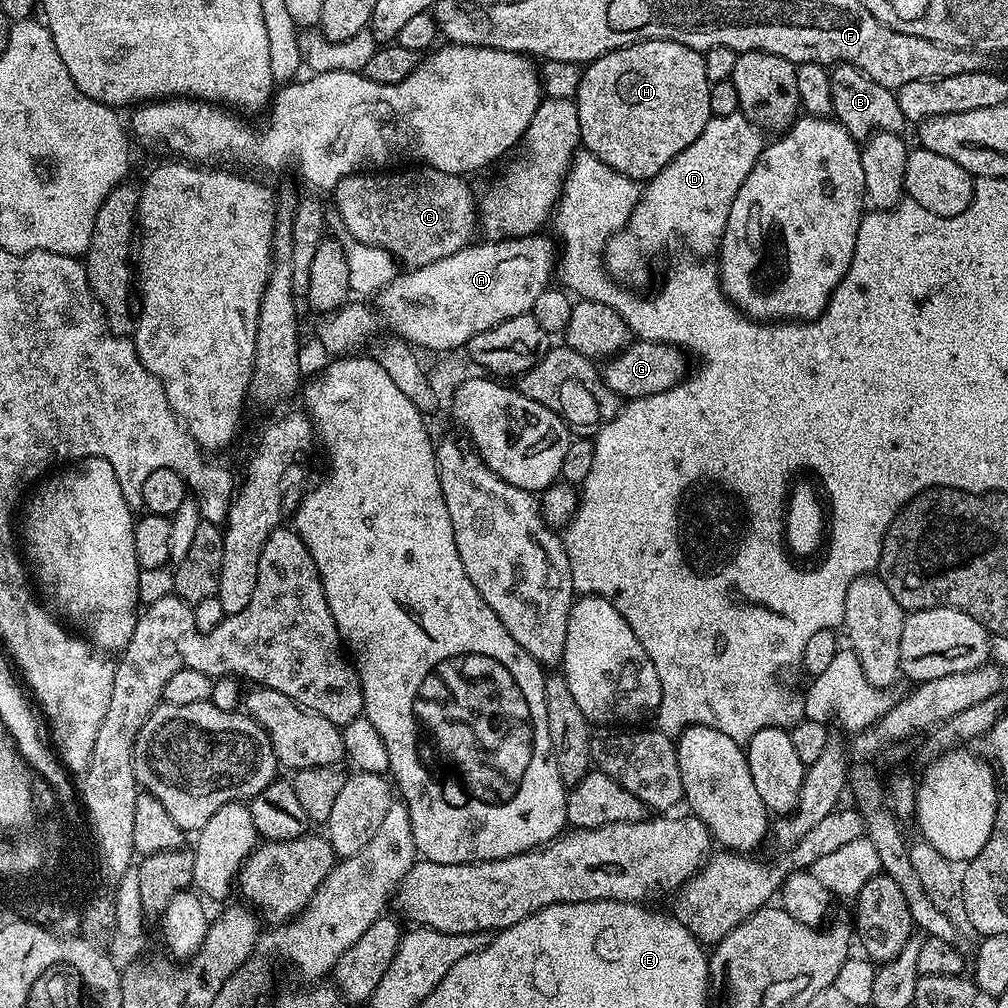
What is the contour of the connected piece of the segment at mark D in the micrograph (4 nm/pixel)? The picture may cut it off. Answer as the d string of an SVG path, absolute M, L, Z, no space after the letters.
M743 112L725 116L713 116L706 122L702 134L682 150L675 158L662 169L657 176L652 177L643 185L640 200L634 206L626 226L620 232L615 232L604 245L604 266L609 276L624 286L640 286L648 276L648 267L652 264L652 256L667 250L671 244L685 244L689 253L697 257L706 258L719 249L724 231L726 218L730 218L730 206L734 206L734 197L746 182L746 174L754 170L754 162L762 154L766 143L766 136L760 125L748 119Z

